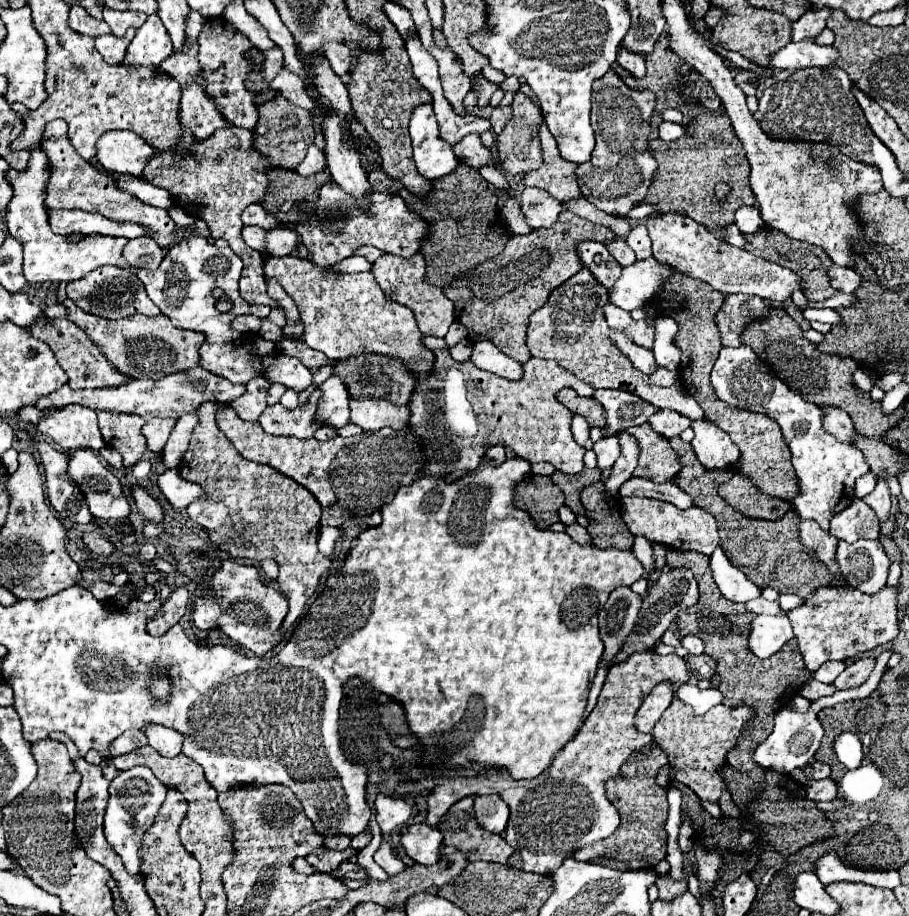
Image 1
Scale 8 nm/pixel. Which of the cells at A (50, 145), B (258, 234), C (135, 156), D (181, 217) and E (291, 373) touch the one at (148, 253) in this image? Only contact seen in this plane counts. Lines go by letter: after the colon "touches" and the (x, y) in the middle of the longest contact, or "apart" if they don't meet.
A: touches (158, 244)
B: apart
C: apart
D: apart
E: touches (155, 268)

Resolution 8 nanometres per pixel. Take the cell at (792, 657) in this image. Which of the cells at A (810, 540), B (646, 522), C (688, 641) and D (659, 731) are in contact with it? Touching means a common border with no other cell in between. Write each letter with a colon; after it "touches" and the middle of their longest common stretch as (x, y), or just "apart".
A: apart
B: touches (690, 550)
C: touches (696, 636)
D: touches (747, 724)

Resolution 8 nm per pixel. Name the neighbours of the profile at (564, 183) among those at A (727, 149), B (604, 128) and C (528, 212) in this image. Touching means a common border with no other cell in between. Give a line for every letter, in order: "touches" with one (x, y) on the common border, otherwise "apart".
A: apart
B: touches (578, 180)
C: touches (546, 192)

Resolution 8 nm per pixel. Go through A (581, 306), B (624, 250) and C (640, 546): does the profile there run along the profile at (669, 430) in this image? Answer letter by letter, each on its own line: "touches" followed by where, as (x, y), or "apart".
A: touches (678, 412)
B: apart
C: apart

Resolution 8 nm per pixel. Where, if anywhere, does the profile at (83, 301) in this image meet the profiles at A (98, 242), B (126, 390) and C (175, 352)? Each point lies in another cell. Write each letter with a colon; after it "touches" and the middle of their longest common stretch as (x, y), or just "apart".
A: touches (97, 268)
B: apart
C: touches (106, 317)

